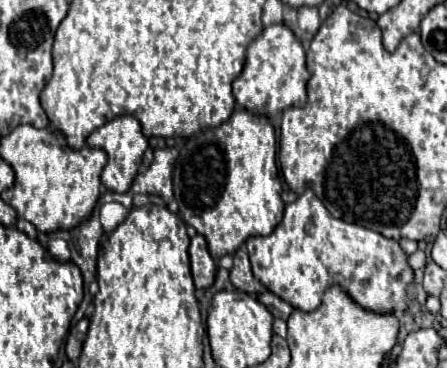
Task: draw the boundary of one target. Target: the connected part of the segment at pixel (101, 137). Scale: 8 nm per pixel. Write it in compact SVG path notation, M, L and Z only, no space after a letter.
M119 116L115 120L107 122L105 126L97 128L87 138L87 144L91 148L103 148L107 152L107 156L109 156L109 162L103 168L103 174L101 174L101 182L105 184L105 188L111 190L111 192L127 192L131 188L131 184L133 184L133 178L137 176L139 164L143 160L143 152L149 146L147 138L141 132L141 124L133 116Z

